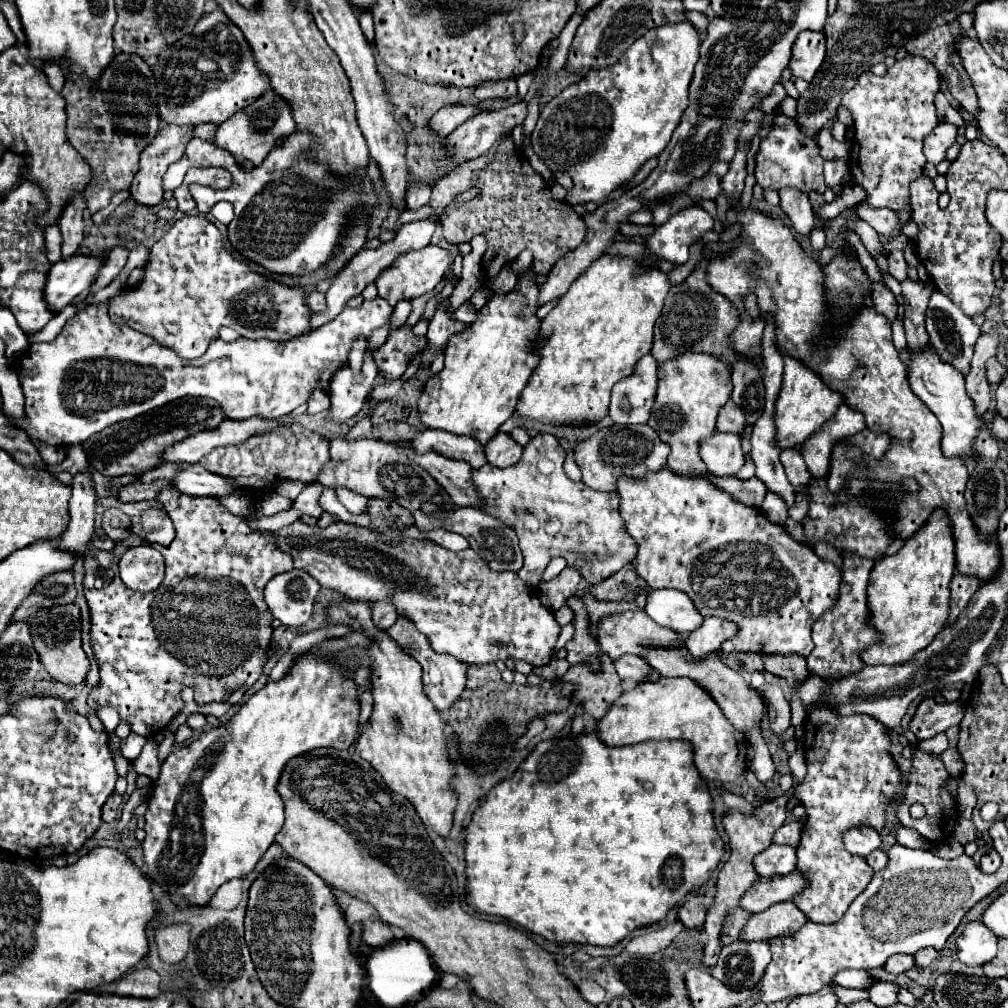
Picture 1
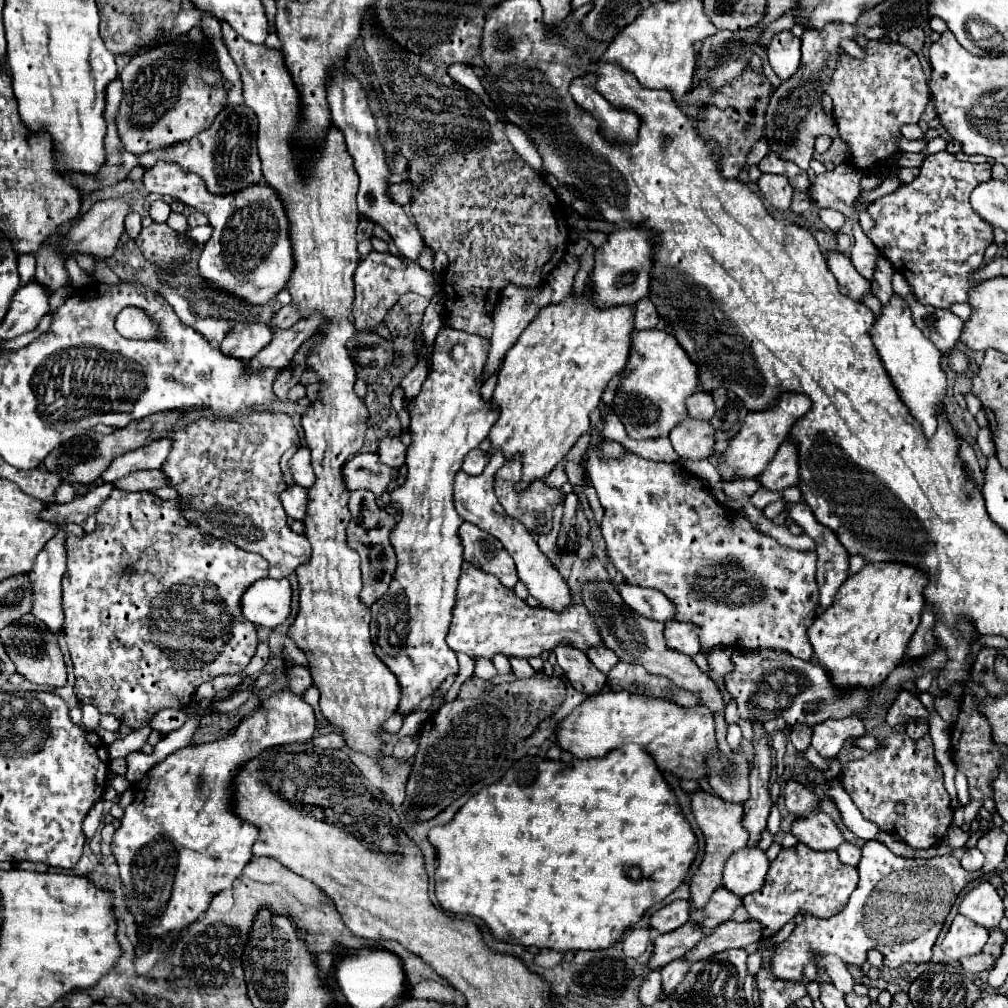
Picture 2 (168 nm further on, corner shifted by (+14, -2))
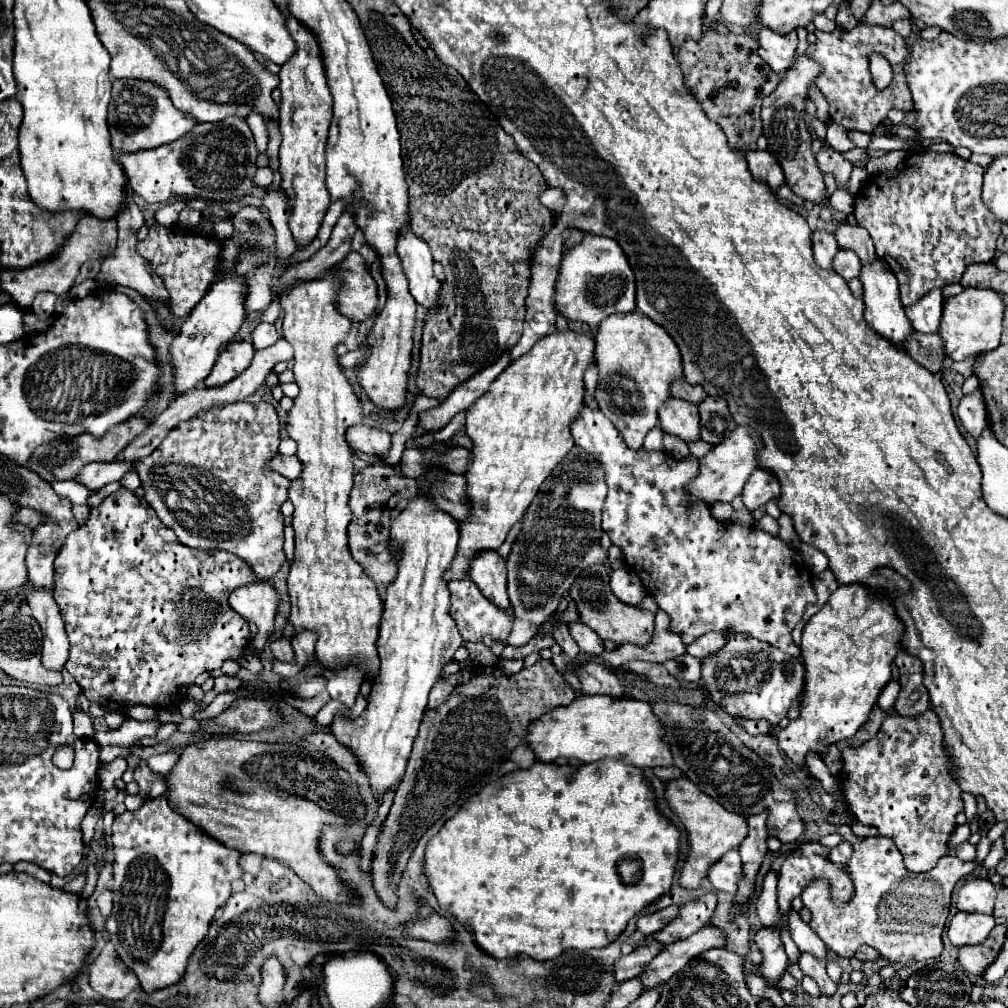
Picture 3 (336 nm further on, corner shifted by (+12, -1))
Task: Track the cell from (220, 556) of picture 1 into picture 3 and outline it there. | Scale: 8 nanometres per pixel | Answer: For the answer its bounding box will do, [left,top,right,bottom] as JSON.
[54,488,256,710]

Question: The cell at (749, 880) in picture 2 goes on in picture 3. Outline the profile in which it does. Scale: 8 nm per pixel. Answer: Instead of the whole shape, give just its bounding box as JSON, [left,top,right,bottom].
[706,850,742,894]

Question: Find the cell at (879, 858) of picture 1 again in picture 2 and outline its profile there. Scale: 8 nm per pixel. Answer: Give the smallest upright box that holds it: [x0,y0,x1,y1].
[836,843,862,867]

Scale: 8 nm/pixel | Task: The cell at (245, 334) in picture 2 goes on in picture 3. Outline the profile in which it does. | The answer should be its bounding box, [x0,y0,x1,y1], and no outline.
[204,342,254,388]

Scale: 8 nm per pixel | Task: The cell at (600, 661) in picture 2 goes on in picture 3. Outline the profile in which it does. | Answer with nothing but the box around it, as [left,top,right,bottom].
[568,622,604,658]

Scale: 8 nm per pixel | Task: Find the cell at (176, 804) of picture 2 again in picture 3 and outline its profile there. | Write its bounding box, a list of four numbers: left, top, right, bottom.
[106,796,242,992]

